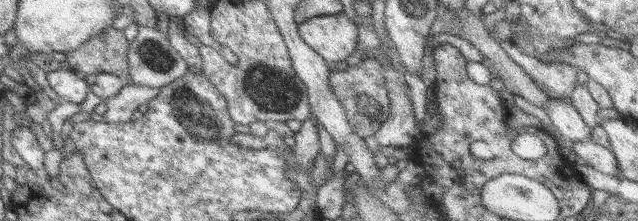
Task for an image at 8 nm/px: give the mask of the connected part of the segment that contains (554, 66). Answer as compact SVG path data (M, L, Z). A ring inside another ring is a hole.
M499 41L500 49L522 69L534 82L554 92L556 100L568 100L574 90L576 70L563 63L543 63L542 61L523 54L511 41Z

